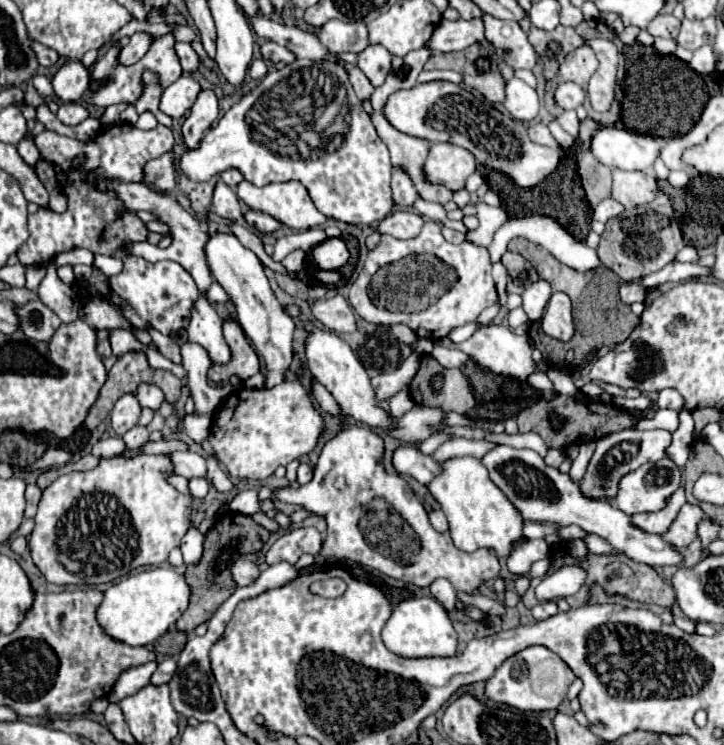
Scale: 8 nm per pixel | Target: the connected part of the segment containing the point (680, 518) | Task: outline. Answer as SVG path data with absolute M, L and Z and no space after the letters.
M685 503L677 515L677 519L673 521L671 529L667 529L667 533L663 533L663 541L667 541L673 547L687 547L695 535L697 535L697 525L703 519L703 511L697 505Z

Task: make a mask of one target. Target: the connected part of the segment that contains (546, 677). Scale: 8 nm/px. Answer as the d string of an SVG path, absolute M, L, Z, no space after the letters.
M533 645L509 657L501 667L497 667L495 675L487 679L485 693L497 703L505 703L521 711L547 711L559 707L559 703L567 697L567 689L573 679L573 671L559 655L555 655L547 647Z

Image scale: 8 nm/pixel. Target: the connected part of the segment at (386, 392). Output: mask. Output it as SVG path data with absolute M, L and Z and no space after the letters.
M413 351L397 369L385 371L385 373L373 377L371 385L373 385L375 393L377 393L377 399L387 401L395 393L407 391L407 385L411 383L411 377L415 377L417 369L419 369L419 355Z

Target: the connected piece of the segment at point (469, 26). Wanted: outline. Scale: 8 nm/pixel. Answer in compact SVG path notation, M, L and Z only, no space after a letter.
M443 19L439 23L439 27L435 29L431 41L427 43L429 49L433 51L463 51L467 47L471 47L473 43L483 41L483 33L485 33L485 25L483 19L459 19L459 21L447 21Z

